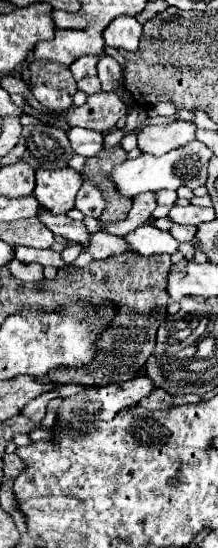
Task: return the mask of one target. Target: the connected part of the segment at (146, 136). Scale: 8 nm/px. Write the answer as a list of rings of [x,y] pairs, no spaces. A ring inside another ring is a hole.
[[[176,120],[164,126],[146,126],[136,138],[138,138],[138,148],[142,152],[162,156],[172,148],[180,148],[190,140],[194,140],[194,134],[196,134],[196,124]]]

